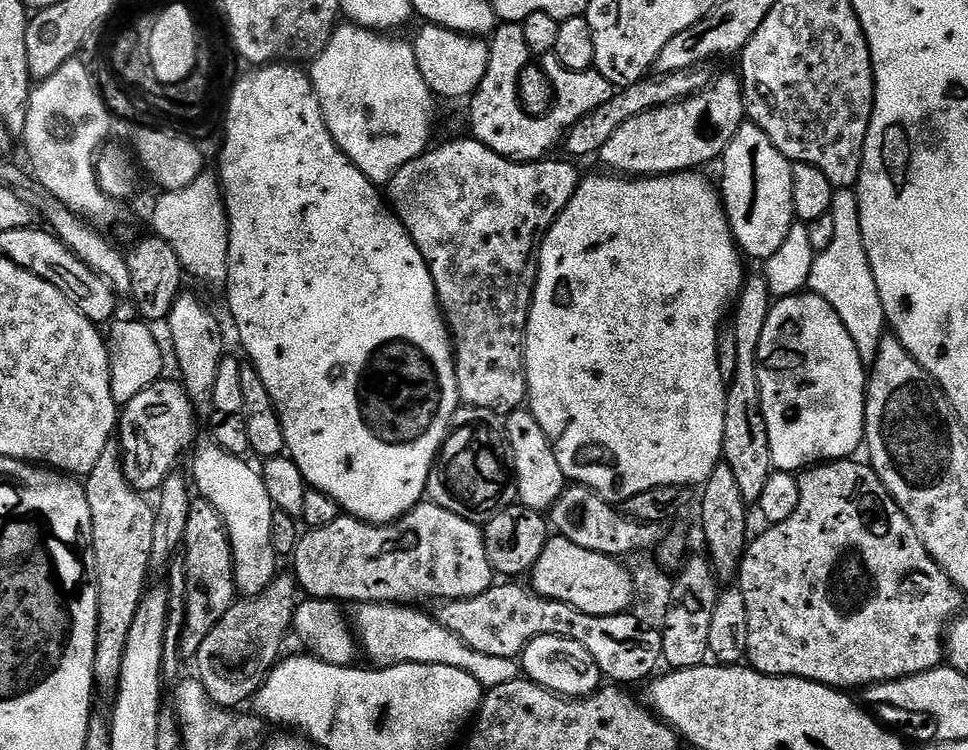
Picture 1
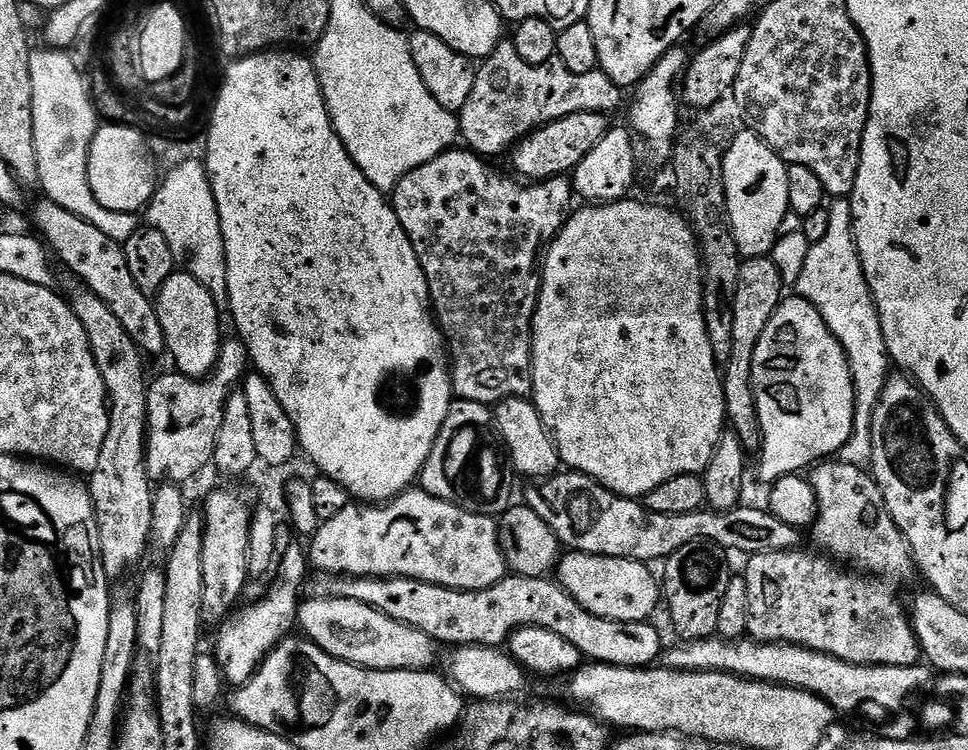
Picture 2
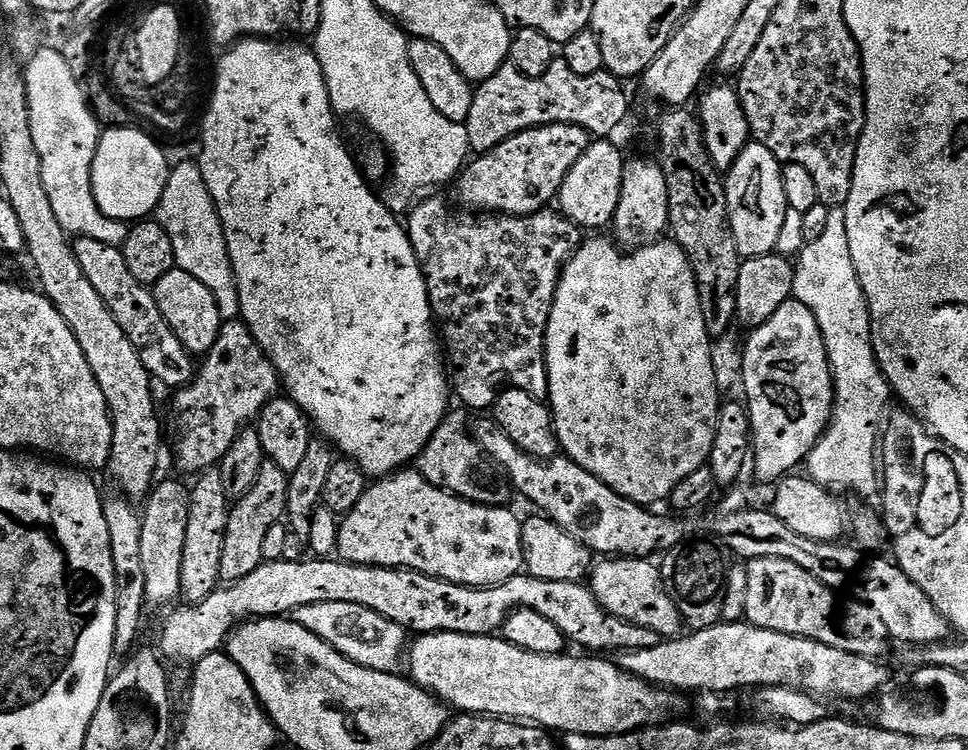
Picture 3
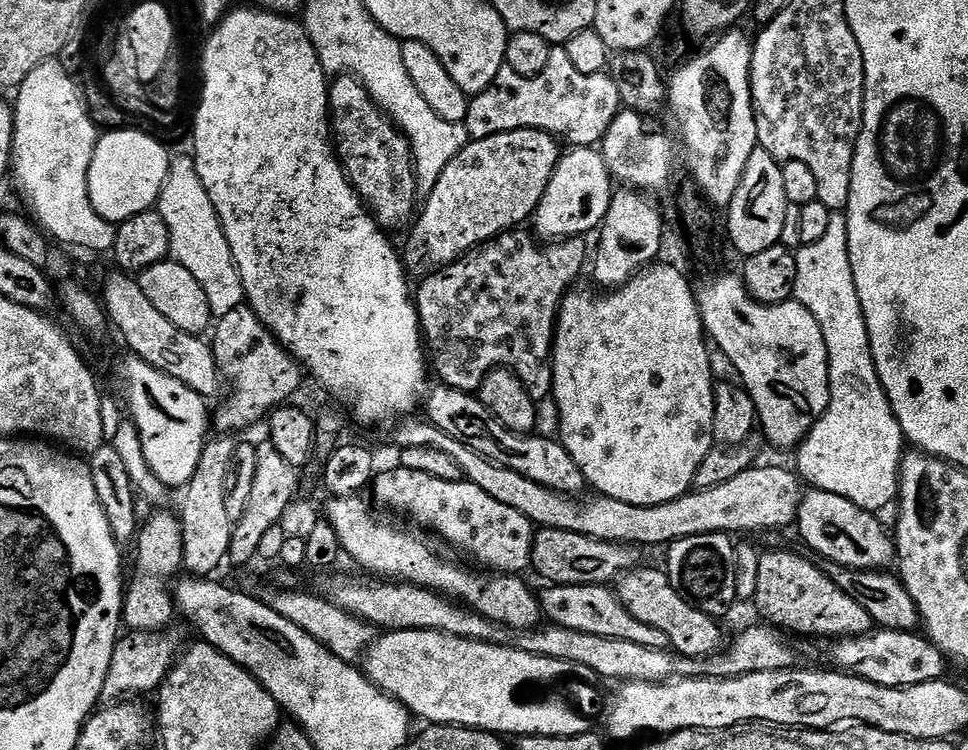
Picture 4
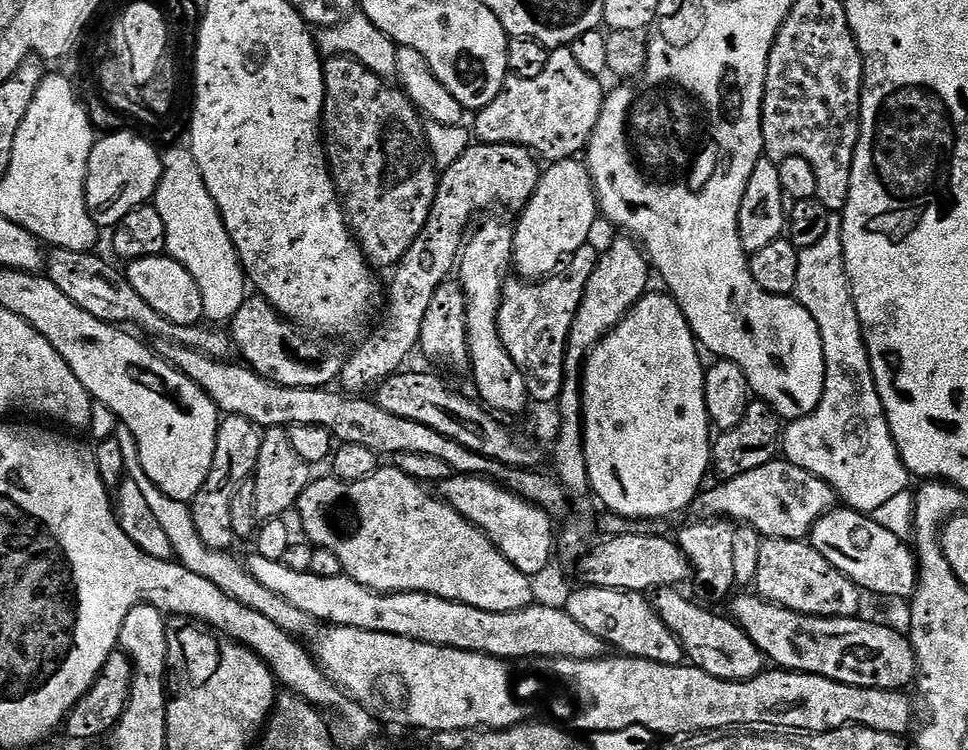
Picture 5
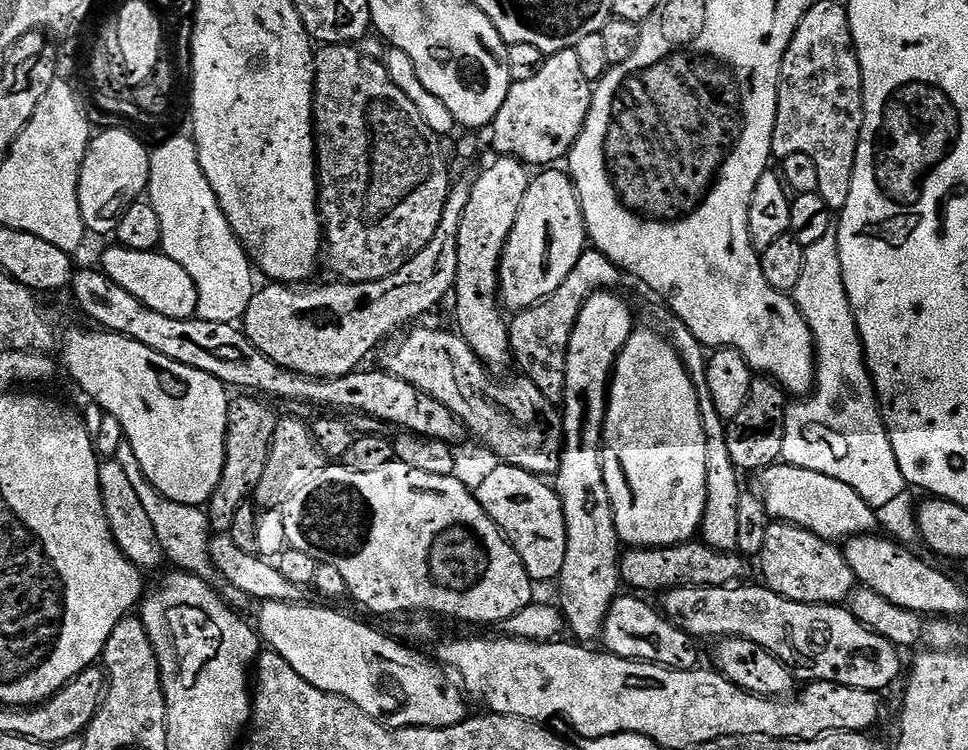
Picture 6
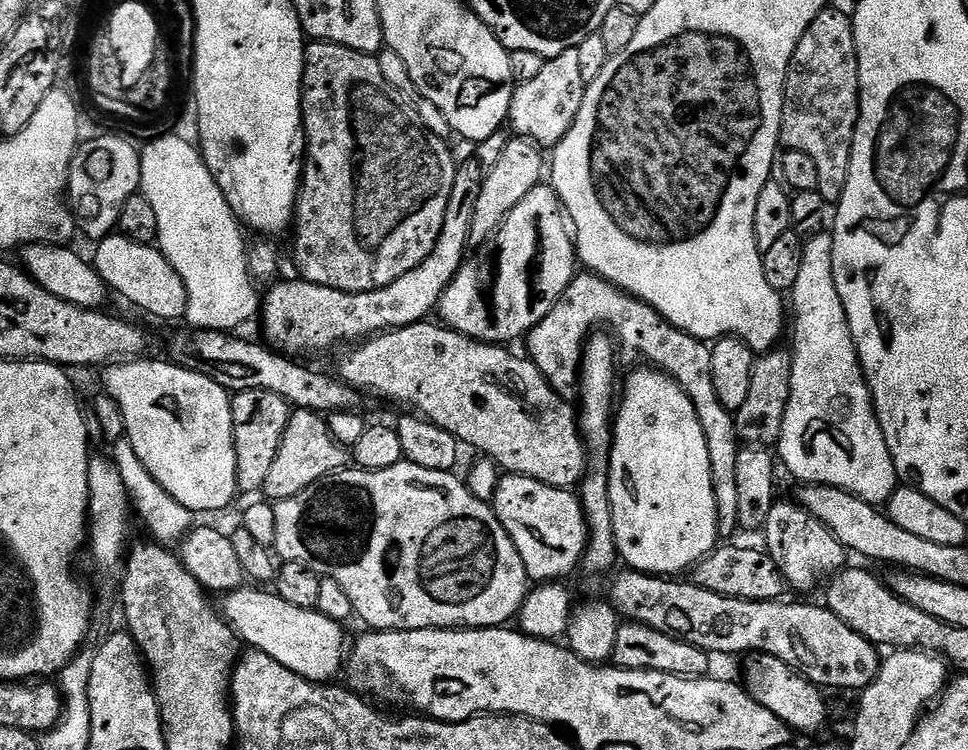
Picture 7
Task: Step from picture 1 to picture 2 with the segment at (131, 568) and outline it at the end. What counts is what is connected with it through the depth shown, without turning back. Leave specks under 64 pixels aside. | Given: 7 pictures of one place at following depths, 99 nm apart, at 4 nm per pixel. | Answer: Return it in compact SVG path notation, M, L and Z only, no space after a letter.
M79 290L73 296L70 296L70 303L74 314L78 318L78 322L82 322L82 330L86 330L86 338L90 342L90 350L94 354L94 362L98 362L98 374L102 374L102 382L104 389L108 392L108 429L106 430L106 442L102 442L102 455L98 457L98 466L90 474L87 481L88 493L92 495L92 505L96 511L96 521L98 522L98 538L100 539L100 557L102 558L102 566L104 573L109 578L116 578L123 572L128 572L140 559L144 556L144 551L150 548L152 538L152 519L154 518L154 502L152 494L154 491L153 481L148 479L148 467L144 461L144 451L146 450L146 442L148 441L148 385L149 381L144 380L144 363L145 357L142 355L139 346L134 342L134 338L130 338L130 334L126 334L126 329L122 327L122 322L118 322L118 318L114 318L114 314L110 314L110 310L106 306L106 302L102 302L102 298L98 298L92 292L87 290Z

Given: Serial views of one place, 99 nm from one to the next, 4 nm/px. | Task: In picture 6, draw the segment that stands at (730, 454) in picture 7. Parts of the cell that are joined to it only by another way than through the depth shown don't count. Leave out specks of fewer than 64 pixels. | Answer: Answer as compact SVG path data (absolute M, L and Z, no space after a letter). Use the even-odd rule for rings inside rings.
M586 250L578 258L574 270L540 304L535 304L529 308L523 308L521 312L515 313L511 317L508 333L512 343L512 355L515 367L520 367L523 375L546 398L551 404L559 405L564 398L564 387L566 386L566 350L570 342L570 334L574 330L574 322L578 322L578 314L586 302L596 292L601 290L616 290L621 286L621 269L613 260L606 258L606 254L595 250ZM663 310L656 316L655 327L672 341L678 350L686 370L696 387L700 399L700 412L706 434L706 490L708 501L700 523L699 539L719 552L736 552L738 549L738 498L742 491L741 473L730 462L730 446L726 446L728 429L726 422L714 410L714 398L710 398L710 386L706 386L706 370L709 353L698 337L670 310Z

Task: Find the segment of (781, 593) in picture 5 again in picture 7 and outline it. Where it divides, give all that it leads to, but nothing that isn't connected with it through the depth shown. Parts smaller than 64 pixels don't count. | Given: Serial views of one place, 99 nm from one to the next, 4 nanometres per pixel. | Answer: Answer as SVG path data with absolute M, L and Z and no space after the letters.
M781 499L770 510L766 518L766 526L762 530L762 537L768 545L766 551L770 558L774 558L774 566L784 575L784 583L796 592L812 592L825 581L844 571L846 567L846 549L799 503Z

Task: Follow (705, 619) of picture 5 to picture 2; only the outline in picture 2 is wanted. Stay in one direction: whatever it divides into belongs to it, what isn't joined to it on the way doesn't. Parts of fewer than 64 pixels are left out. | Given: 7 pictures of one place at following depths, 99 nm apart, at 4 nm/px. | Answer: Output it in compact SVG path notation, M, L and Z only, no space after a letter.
M565 551L555 569L555 579L564 587L566 594L590 614L614 622L638 622L653 619L656 607L662 604L662 584L643 560L595 556L585 552Z

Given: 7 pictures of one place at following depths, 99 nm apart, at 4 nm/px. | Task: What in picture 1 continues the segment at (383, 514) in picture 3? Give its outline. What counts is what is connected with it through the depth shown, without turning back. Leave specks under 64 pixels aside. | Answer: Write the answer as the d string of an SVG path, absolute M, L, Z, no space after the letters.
M431 502L417 504L401 520L392 524L368 524L365 520L355 520L353 516L342 514L338 522L322 526L322 530L305 531L299 537L290 563L297 585L303 591L305 588L309 597L335 602L356 600L360 604L412 606L420 602L416 600L469 600L494 583L481 525Z

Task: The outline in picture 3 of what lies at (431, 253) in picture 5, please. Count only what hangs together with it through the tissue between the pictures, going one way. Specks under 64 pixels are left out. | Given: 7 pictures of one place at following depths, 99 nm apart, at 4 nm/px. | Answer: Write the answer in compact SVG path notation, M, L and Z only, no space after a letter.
M543 124L537 128L522 130L494 146L489 152L481 152L469 159L455 181L456 196L468 207L465 209L479 210L484 214L528 216L531 212L539 212L551 205L548 204L551 200L553 203L559 197L560 186L566 174L593 140L592 133L574 124Z

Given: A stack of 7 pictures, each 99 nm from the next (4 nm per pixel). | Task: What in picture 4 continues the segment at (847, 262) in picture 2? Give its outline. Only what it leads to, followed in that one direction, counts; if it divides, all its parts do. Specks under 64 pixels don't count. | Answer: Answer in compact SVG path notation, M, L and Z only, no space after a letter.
M843 211L833 212L825 236L818 242L803 245L799 250L801 252L795 253L798 274L794 299L802 306L806 306L806 310L814 314L814 322L822 326L822 338L826 338L828 355L830 402L828 408L809 430L804 443L799 445L795 453L797 454L795 467L805 485L830 494L838 494L838 498L846 498L862 510L880 514L891 500L893 503L897 499L900 491L900 462L904 459L906 441L902 426L898 426L898 418L878 378L878 370L870 350L866 318L862 314L862 302L858 302L858 290L854 286L854 270L850 270L847 215Z

